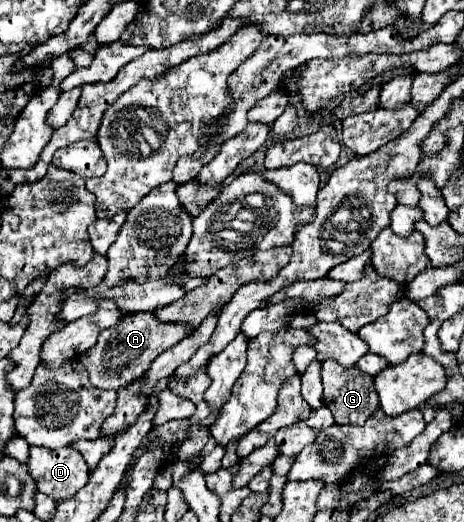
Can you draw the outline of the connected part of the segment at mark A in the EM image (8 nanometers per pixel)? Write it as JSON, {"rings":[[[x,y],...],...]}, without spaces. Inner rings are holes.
{"rings":[[[130,313],[116,327],[102,331],[96,347],[82,353],[80,361],[86,367],[86,371],[90,371],[88,375],[90,375],[90,383],[94,387],[118,391],[118,389],[130,385],[130,381],[142,377],[148,371],[148,367],[152,365],[154,357],[158,357],[158,353],[162,353],[162,351],[170,349],[172,345],[176,345],[178,341],[182,341],[184,333],[186,333],[186,325],[160,323],[154,317],[154,313]]]}

